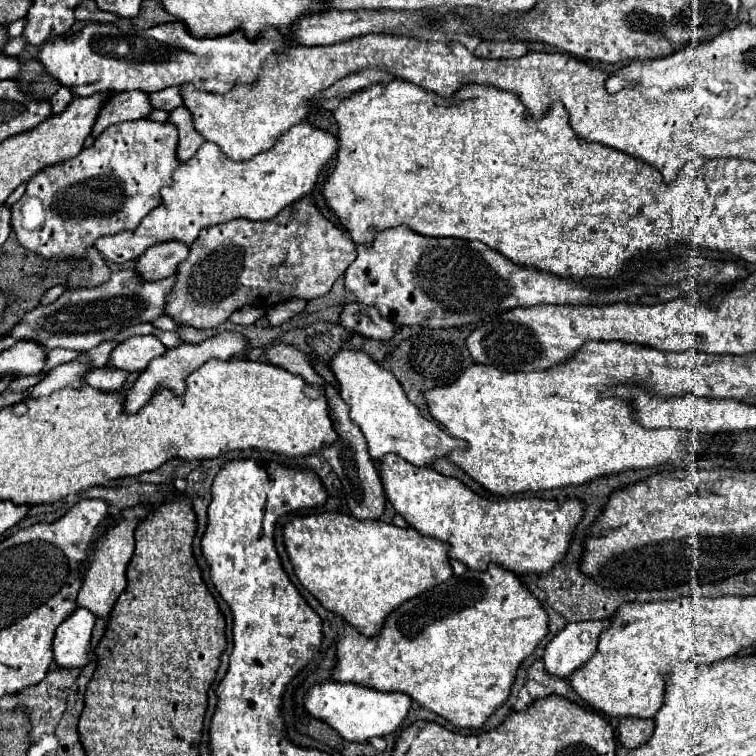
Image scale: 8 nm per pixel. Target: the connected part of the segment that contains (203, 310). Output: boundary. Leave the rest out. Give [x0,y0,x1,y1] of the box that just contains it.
[167,195,357,329]

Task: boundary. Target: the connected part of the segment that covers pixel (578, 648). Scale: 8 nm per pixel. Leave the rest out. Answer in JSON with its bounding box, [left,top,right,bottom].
[543,619,611,677]

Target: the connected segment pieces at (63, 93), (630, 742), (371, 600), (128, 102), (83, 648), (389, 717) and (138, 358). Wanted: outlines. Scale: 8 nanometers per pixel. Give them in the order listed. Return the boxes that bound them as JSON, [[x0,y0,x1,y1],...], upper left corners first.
[[51,87,73,113],[617,717,655,749],[285,513,453,637],[93,91,155,135],[53,607,95,669],[305,681,413,741],[109,335,167,373]]

